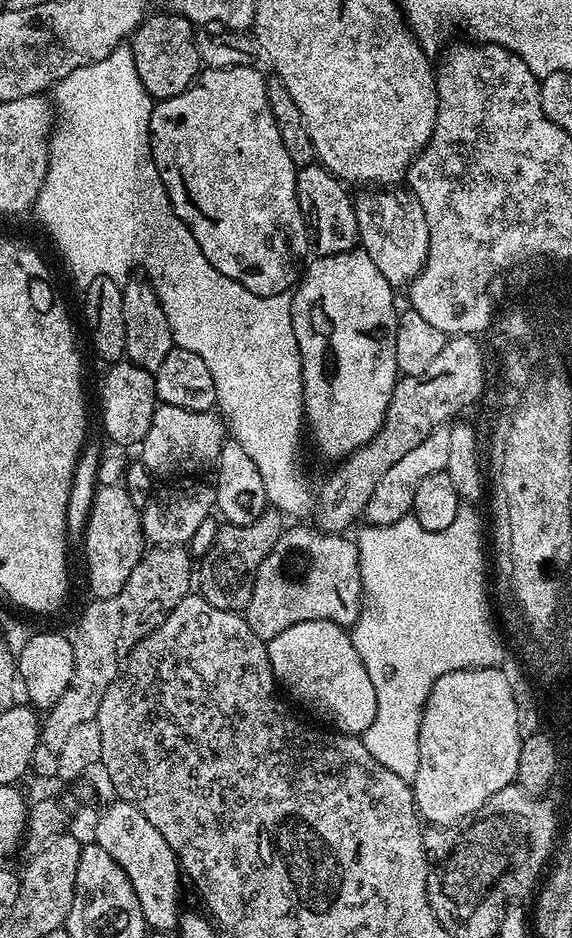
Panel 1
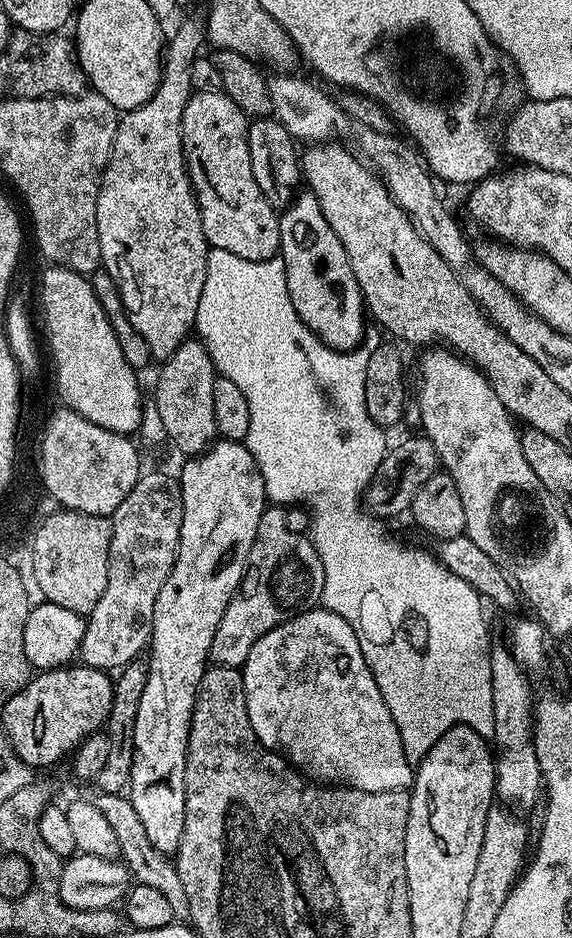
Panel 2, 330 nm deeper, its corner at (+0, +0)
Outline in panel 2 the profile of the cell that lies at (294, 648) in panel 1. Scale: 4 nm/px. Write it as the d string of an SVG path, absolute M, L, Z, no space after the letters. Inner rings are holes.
M317 606L293 620L278 625L270 634L262 634L242 665L244 673L244 701L250 726L265 748L279 752L289 765L295 766L305 777L332 786L381 792L404 790L414 779L414 766L402 750L402 738L394 718L366 666L362 646L358 646L356 632L338 614Z

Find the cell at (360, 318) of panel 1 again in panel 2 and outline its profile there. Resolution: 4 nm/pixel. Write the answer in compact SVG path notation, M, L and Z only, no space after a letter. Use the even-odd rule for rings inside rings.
M301 191L283 209L279 255L284 262L290 302L294 302L294 310L304 325L323 344L339 352L351 352L360 347L366 331L364 295L360 292L358 278L354 278L350 258L346 258L346 250L342 250L338 234L330 230L330 222L326 222L322 206L318 206L318 198L313 192Z

